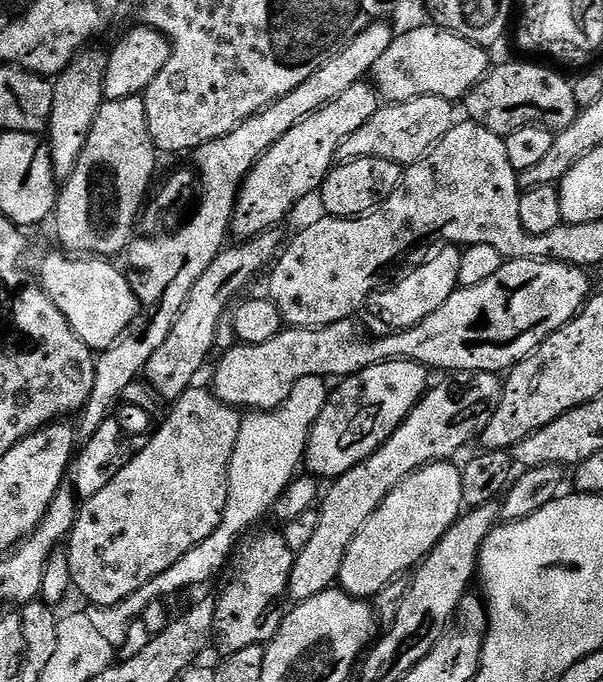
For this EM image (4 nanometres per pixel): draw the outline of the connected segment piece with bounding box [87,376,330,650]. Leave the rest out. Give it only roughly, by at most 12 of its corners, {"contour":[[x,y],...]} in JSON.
{"contour":[[329,381],[240,421],[226,510],[210,538],[129,601],[91,605],[118,650],[141,608],[229,567],[301,471]]}

